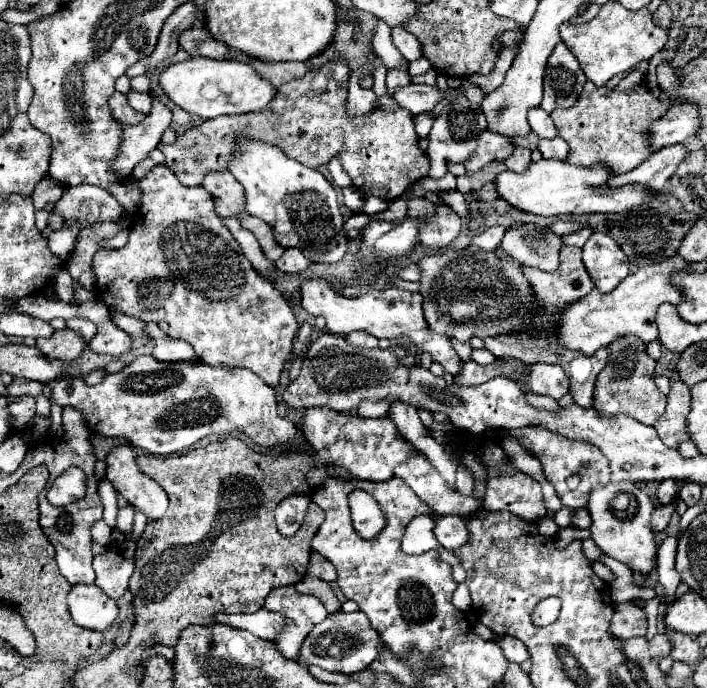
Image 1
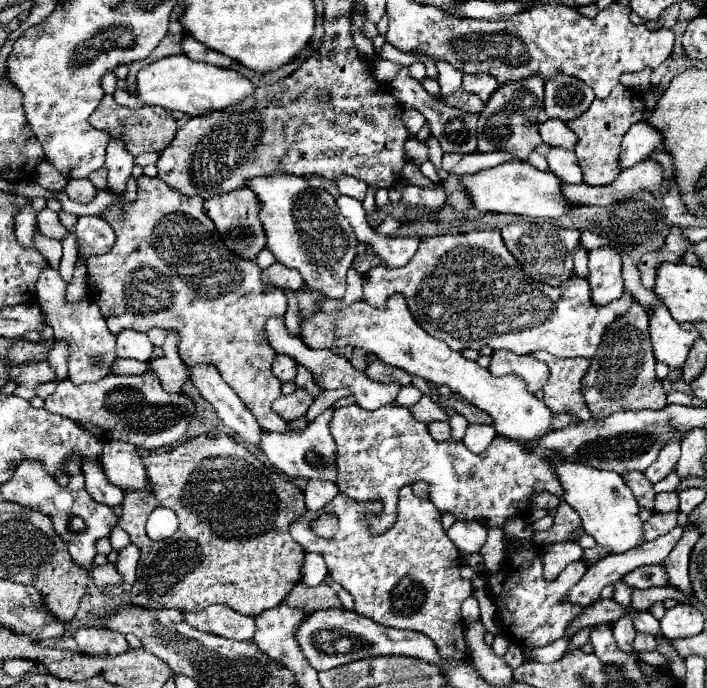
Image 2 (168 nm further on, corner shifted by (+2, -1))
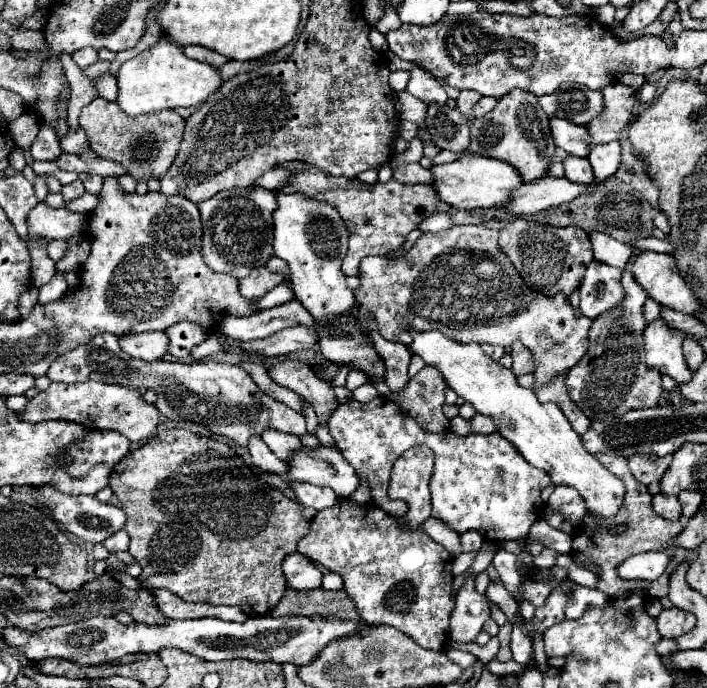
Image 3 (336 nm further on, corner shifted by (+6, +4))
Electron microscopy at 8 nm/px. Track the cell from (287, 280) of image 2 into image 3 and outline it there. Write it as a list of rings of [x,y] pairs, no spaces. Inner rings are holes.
[[[257,267],[251,271],[251,275],[239,281],[239,291],[247,299],[257,299],[269,293],[273,287],[277,287],[283,281],[285,277],[281,273],[271,273],[267,267]]]

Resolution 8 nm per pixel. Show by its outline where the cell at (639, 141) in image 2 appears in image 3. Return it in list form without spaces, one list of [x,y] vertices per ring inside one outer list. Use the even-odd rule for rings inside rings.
[[[611,141],[611,143],[605,143],[601,147],[595,147],[589,153],[587,159],[589,159],[591,167],[593,167],[595,181],[605,181],[611,175],[615,175],[615,171],[619,169],[619,163],[621,163],[621,143],[619,141]]]

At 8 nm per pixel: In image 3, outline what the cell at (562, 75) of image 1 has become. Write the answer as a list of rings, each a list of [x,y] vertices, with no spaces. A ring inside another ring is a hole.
[[[563,83],[555,93],[539,97],[539,105],[549,117],[561,117],[585,125],[603,107],[603,95],[577,83]]]

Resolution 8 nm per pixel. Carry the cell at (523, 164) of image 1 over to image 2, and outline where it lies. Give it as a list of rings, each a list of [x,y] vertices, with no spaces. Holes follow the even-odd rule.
[[[473,152],[473,154],[465,154],[463,160],[459,164],[455,164],[449,174],[475,174],[483,168],[493,168],[497,164],[503,164],[503,162],[509,162],[513,160],[511,154],[507,152],[491,152],[491,154],[481,154],[481,152]]]

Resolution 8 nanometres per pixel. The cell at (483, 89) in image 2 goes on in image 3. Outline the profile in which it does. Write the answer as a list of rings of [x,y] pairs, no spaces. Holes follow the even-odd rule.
[[[461,91],[459,97],[457,97],[457,107],[459,107],[459,111],[461,111],[465,117],[469,117],[473,105],[475,105],[479,99],[481,99],[481,93],[477,93],[477,91]]]

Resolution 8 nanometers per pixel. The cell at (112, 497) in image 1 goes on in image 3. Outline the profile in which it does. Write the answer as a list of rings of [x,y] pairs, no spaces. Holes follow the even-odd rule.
[[[119,531],[115,535],[111,535],[107,541],[105,541],[105,547],[109,551],[127,551],[129,547],[129,535],[125,531]]]

